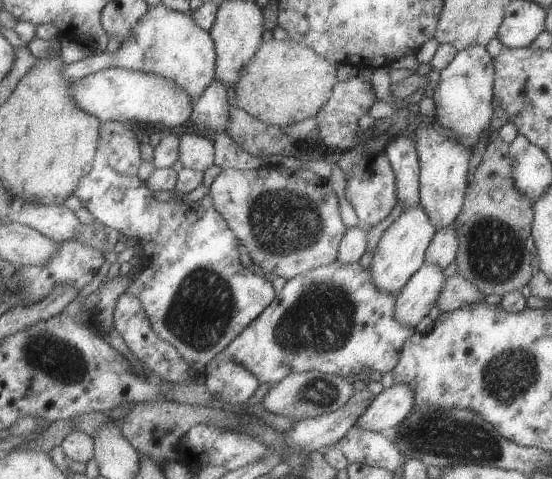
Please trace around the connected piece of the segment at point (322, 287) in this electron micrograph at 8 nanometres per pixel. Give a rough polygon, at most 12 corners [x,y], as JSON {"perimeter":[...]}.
{"perimeter":[[370,268],[300,273],[222,355],[259,383],[385,374],[415,332]]}

